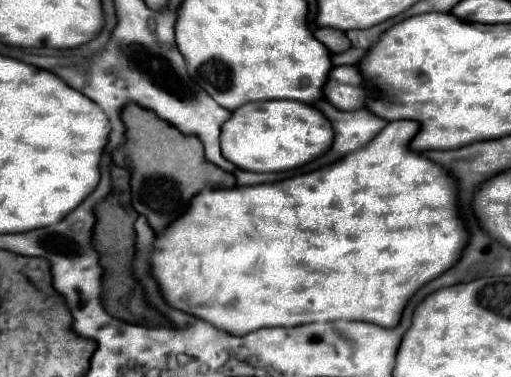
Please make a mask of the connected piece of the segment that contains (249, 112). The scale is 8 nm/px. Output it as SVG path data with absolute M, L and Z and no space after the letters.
M295 100L249 102L247 106L235 110L223 124L219 142L223 156L241 170L285 172L327 152L333 142L333 130L327 118L309 104Z

